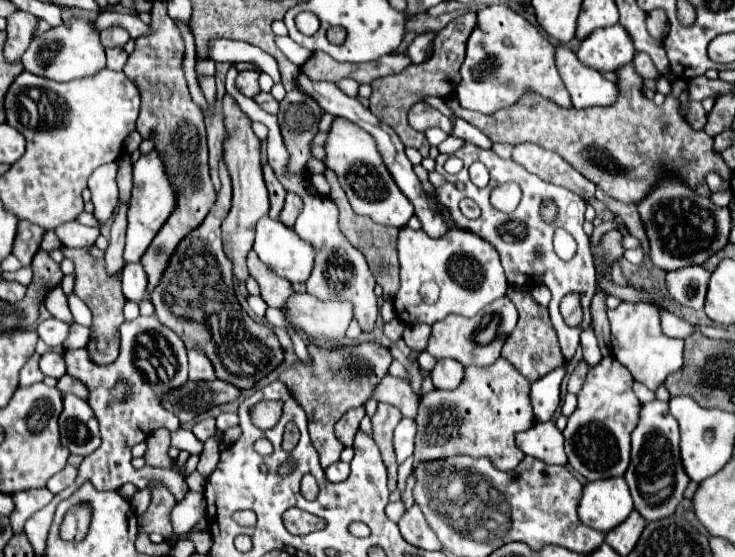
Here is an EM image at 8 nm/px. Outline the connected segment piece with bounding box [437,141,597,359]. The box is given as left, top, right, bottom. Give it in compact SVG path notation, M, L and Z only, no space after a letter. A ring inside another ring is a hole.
M463 141L463 147L459 151L453 153L455 157L459 157L463 161L463 169L457 173L457 175L449 175L445 173L443 169L443 163L449 159L449 155L439 155L437 157L437 173L441 173L445 177L445 185L437 189L437 199L449 209L453 221L467 229L467 231L473 231L475 235L479 235L481 239L489 241L499 257L501 257L501 263L503 263L503 269L505 269L505 275L507 275L507 281L509 285L515 285L515 287L531 287L531 285L547 285L551 289L552 298L548 305L548 311L557 331L557 337L559 337L559 345L561 345L561 351L565 355L565 359L571 359L579 347L579 337L581 337L581 327L589 327L591 325L591 315L589 315L589 299L593 299L593 291L597 291L597 273L595 273L595 267L593 267L593 255L591 255L591 249L589 249L589 237L585 235L583 231L583 215L585 215L585 201L581 197L577 197L575 193L567 191L565 187L559 187L559 185L553 185L553 183L547 183L543 179L539 179L537 175L533 173L527 173L521 165L517 165L515 161L505 161L501 159L497 153L493 153L491 149L481 149L477 145L473 145L471 141ZM471 161L481 161L487 165L489 173L491 173L491 181L487 187L479 189L471 183L469 179L469 165ZM507 181L513 181L513 183L519 183L521 191L523 191L523 197L521 197L521 207L517 207L513 213L503 213L503 211L497 211L491 207L489 203L489 193L495 185L501 185L501 183L507 183ZM455 183L465 183L465 189L459 191L455 187ZM463 197L469 197L473 199L479 207L481 207L481 217L471 221L467 219L461 209L459 209L459 201ZM545 201L553 201L557 203L557 215L553 219L553 223L545 223L541 219L541 205ZM557 227L563 227L565 231L569 231L573 235L573 239L577 241L577 253L573 255L571 261L563 261L555 255L553 251L553 233ZM565 281L571 281L571 289L557 289L559 283ZM571 291L577 291L581 295L581 307L583 307L583 323L577 327L577 329L571 329L563 323L563 317L559 313L559 301L571 293Z

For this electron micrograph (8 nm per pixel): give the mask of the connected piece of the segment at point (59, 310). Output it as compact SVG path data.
M61 285L53 287L53 289L45 295L43 305L47 307L47 311L49 311L53 317L57 317L57 319L61 319L61 321L65 321L65 323L71 323L71 321L73 321L71 311L69 311L69 307L67 307L67 297L65 297Z

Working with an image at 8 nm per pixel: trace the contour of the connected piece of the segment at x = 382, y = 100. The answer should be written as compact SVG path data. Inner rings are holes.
M467 13L463 17L457 17L453 19L443 31L439 31L435 35L435 41L433 41L433 57L421 65L409 65L405 71L401 71L399 75L389 75L389 77L383 77L383 79L377 79L371 83L373 87L373 93L369 97L371 101L371 111L373 115L377 115L383 123L387 123L389 127L395 129L397 135L401 135L401 141L405 143L405 147L412 147L417 149L421 153L422 157L429 156L430 144L427 143L425 135L411 129L409 123L407 123L407 111L417 103L421 101L421 97L449 97L455 93L455 85L459 83L459 67L465 59L465 45L467 45L467 39L471 35L471 31L475 29L477 25L477 13Z

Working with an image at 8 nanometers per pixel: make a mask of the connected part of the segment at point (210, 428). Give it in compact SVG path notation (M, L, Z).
M209 417L209 419L199 421L199 423L193 427L193 433L195 433L195 437L197 437L197 439L207 441L209 437L213 437L213 435L215 435L215 419L213 419L213 417Z

